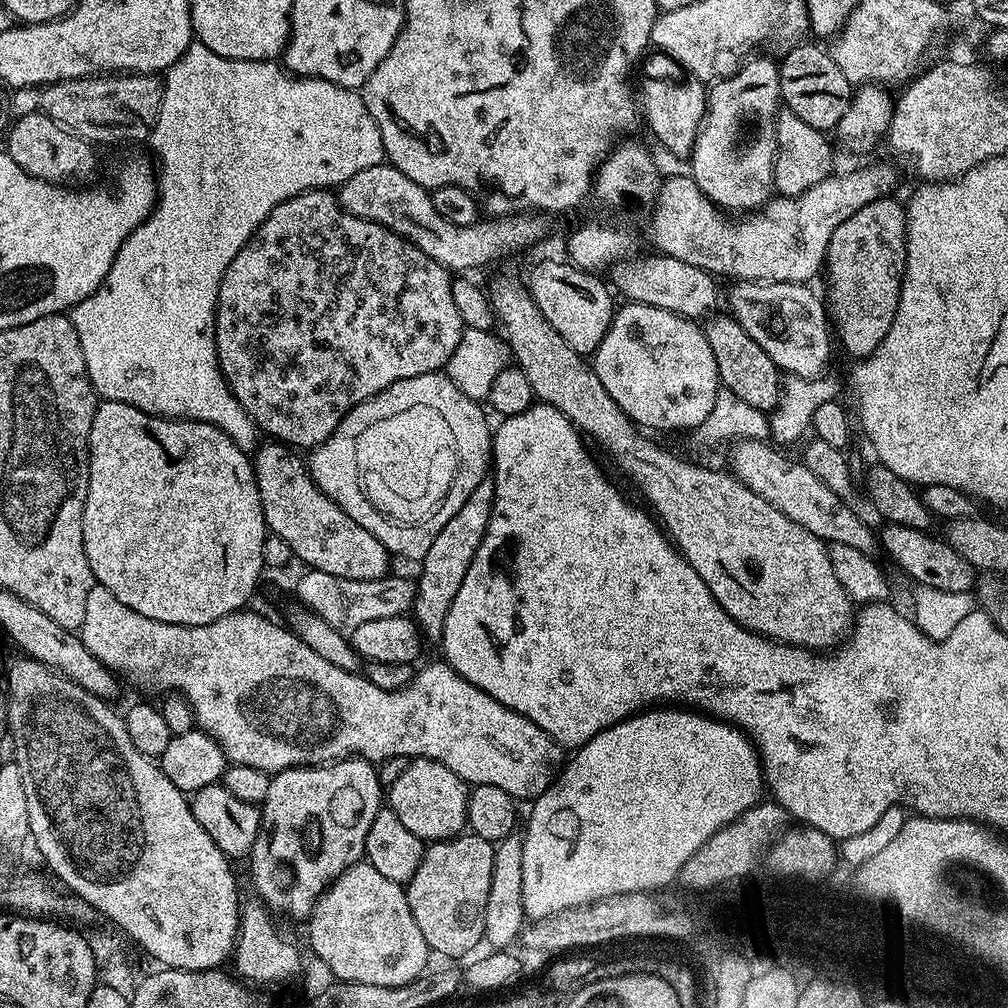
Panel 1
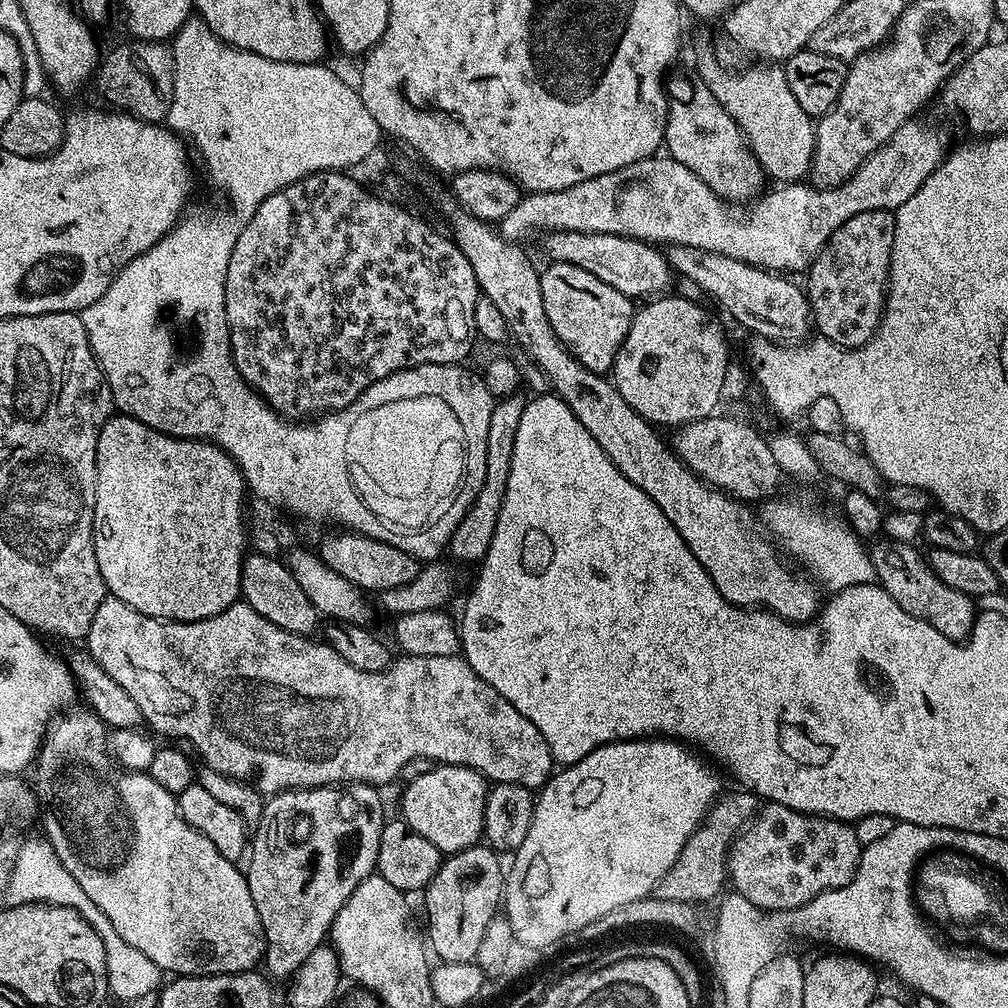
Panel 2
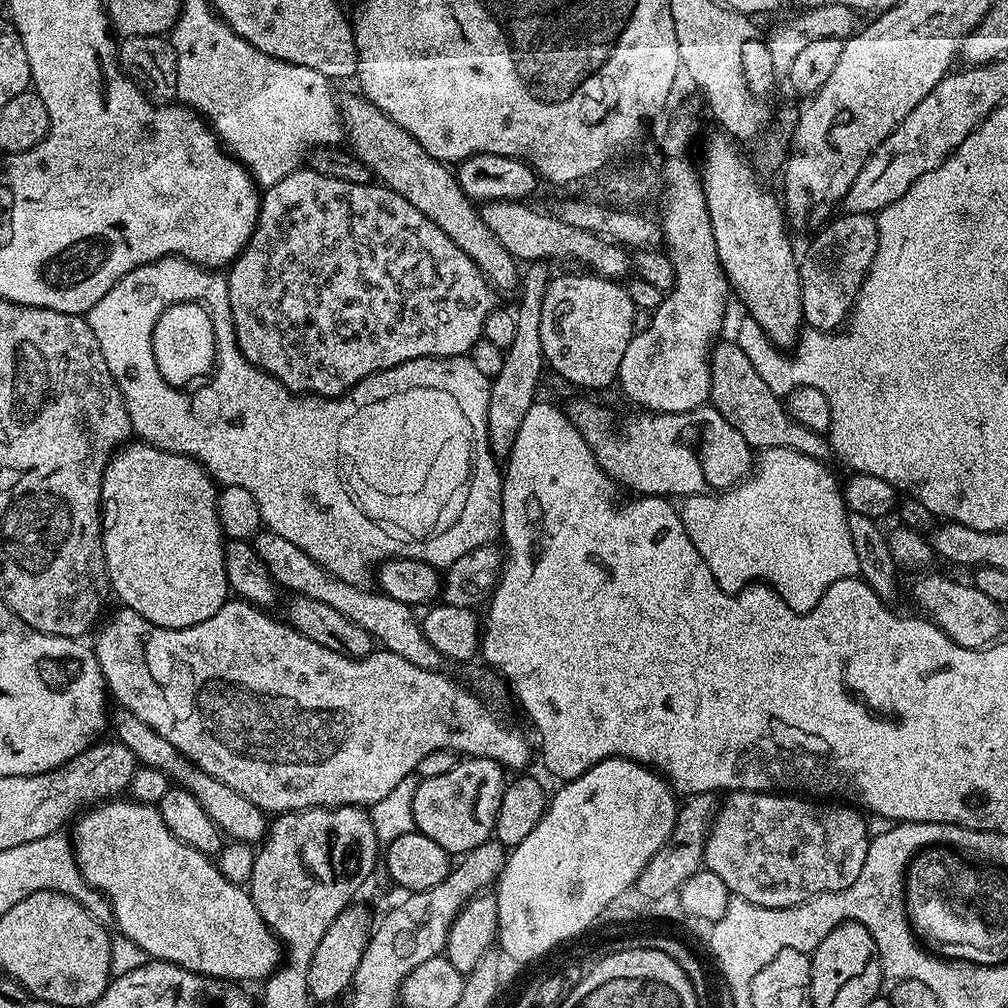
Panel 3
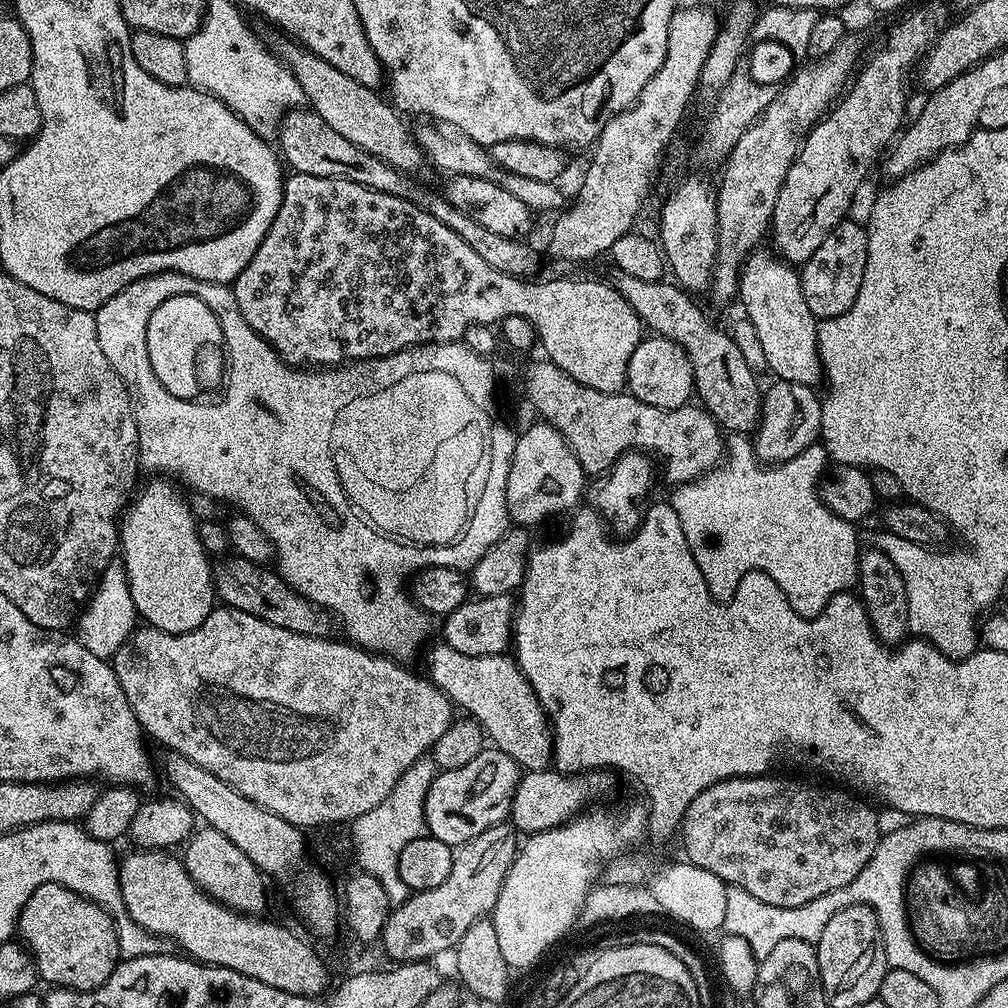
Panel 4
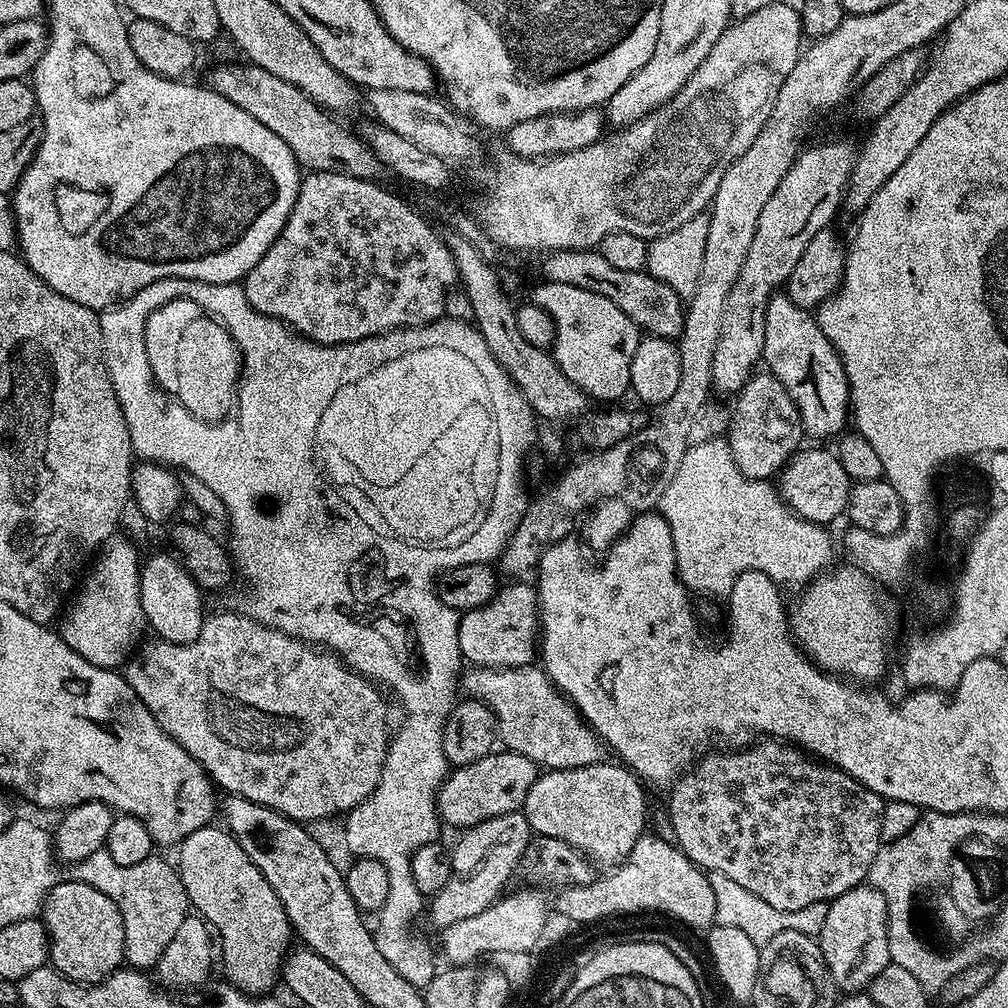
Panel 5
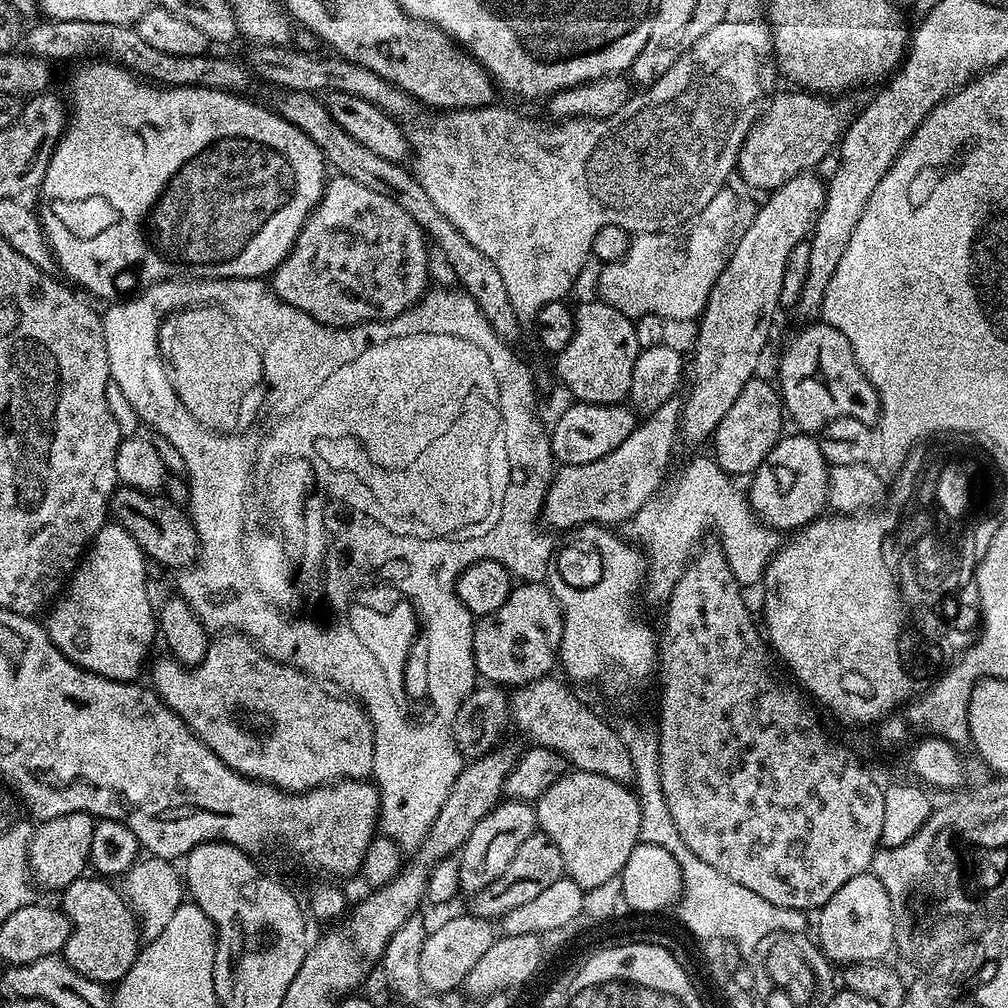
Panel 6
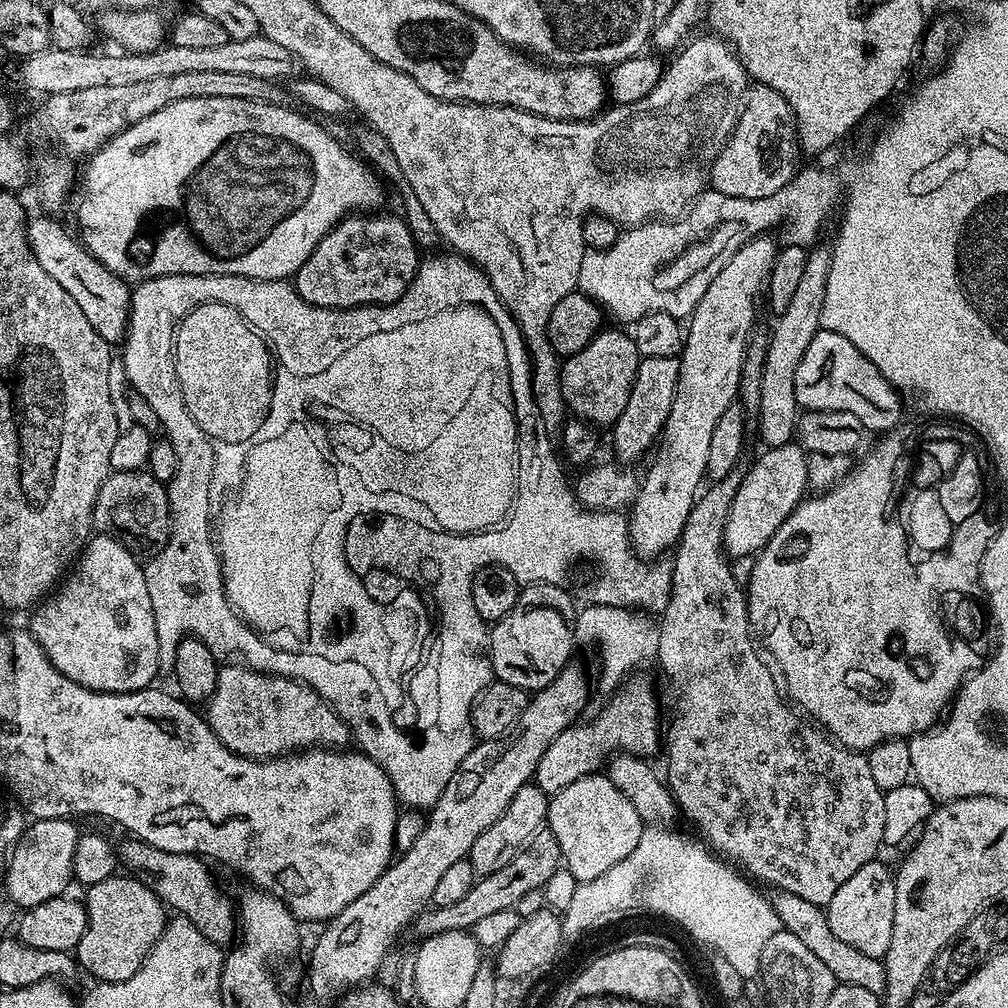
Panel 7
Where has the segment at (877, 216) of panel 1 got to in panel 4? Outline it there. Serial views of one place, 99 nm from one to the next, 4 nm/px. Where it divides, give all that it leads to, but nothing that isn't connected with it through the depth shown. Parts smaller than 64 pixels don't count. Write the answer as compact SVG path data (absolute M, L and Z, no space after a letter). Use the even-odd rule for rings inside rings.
M845 218L840 221L838 226L834 226L834 230L830 230L826 242L822 242L822 246L818 246L818 250L814 250L814 254L810 254L808 261L799 269L799 274L802 282L802 294L806 298L806 306L810 306L817 321L840 316L846 310L850 310L850 306L854 306L854 298L858 298L858 290L862 286L862 274L866 270L867 253L867 227L863 223L855 224L852 218Z

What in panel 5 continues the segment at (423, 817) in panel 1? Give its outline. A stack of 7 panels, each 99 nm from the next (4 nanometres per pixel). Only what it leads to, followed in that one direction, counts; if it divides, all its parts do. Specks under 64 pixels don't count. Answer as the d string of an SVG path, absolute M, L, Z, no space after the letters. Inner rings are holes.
M493 750L486 758L478 758L478 762L449 771L436 795L436 813L447 827L449 824L455 830L467 830L495 816L519 812L537 775L538 765L530 758L522 758L517 752Z

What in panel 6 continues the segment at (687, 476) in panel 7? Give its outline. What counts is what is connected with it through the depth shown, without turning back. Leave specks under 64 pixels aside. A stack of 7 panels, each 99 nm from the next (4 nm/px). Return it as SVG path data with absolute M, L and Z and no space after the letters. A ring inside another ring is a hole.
M805 174L790 178L790 182L775 189L765 199L769 200L757 210L748 229L739 233L734 247L725 259L723 270L707 289L708 301L705 302L704 313L700 316L700 329L696 332L696 349L692 352L692 360L690 356L692 385L688 388L688 397L683 397L680 410L679 439L683 443L684 440L688 444L700 444L703 440L705 443L715 432L718 422L722 422L726 410L734 406L734 398L742 394L742 386L746 386L746 382L757 375L756 367L759 366L760 355L768 344L772 319L780 308L782 273L786 271L786 258L790 258L790 250L794 250L794 246L809 239L813 226L818 222L818 214L822 214L825 187L825 181L819 180L816 174Z

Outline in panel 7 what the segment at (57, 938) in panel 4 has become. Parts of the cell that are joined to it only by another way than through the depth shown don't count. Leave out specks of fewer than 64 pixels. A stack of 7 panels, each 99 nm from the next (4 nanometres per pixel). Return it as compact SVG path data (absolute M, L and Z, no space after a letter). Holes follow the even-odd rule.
M117 874L102 882L94 882L87 885L86 892L86 934L82 934L74 949L74 959L83 971L85 968L93 976L93 981L106 984L126 982L164 932L165 905L144 885L143 880L132 874Z

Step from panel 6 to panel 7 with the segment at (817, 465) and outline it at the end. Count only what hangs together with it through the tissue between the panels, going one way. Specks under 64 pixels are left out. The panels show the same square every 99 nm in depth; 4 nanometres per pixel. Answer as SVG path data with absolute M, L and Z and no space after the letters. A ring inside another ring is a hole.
M796 442L783 444L780 447L768 448L764 454L753 461L738 492L731 504L729 518L725 524L723 540L725 551L729 557L736 560L757 555L768 544L770 538L777 532L778 526L789 517L797 505L805 497L808 490L808 458L807 451Z

